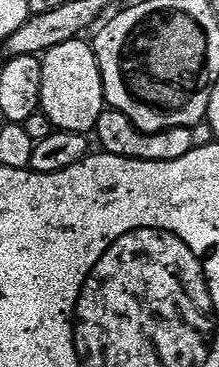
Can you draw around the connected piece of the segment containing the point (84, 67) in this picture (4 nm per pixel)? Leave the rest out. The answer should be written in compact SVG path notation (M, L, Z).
M80 37L73 41L65 41L65 45L57 45L53 49L44 51L41 56L43 68L41 69L41 110L47 114L52 128L60 131L94 132L101 113L105 110L103 97L103 82L101 81L101 69L95 56L94 46L86 43L86 38Z

